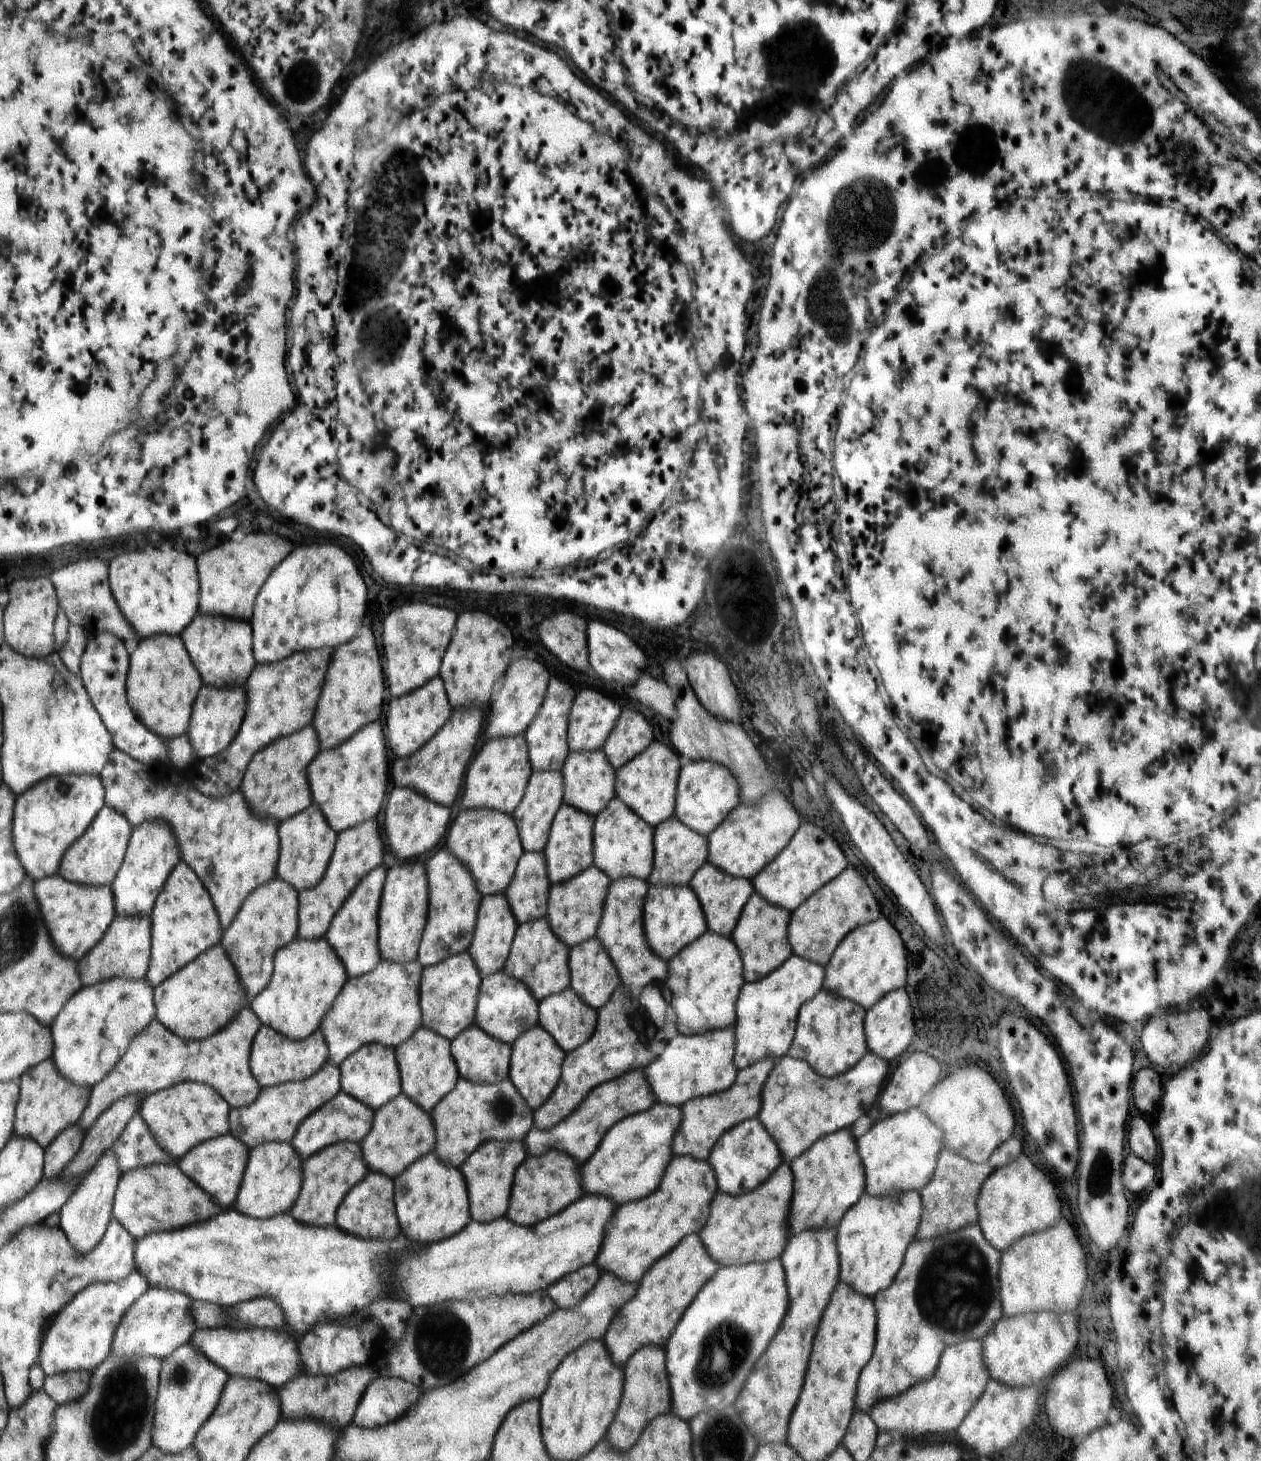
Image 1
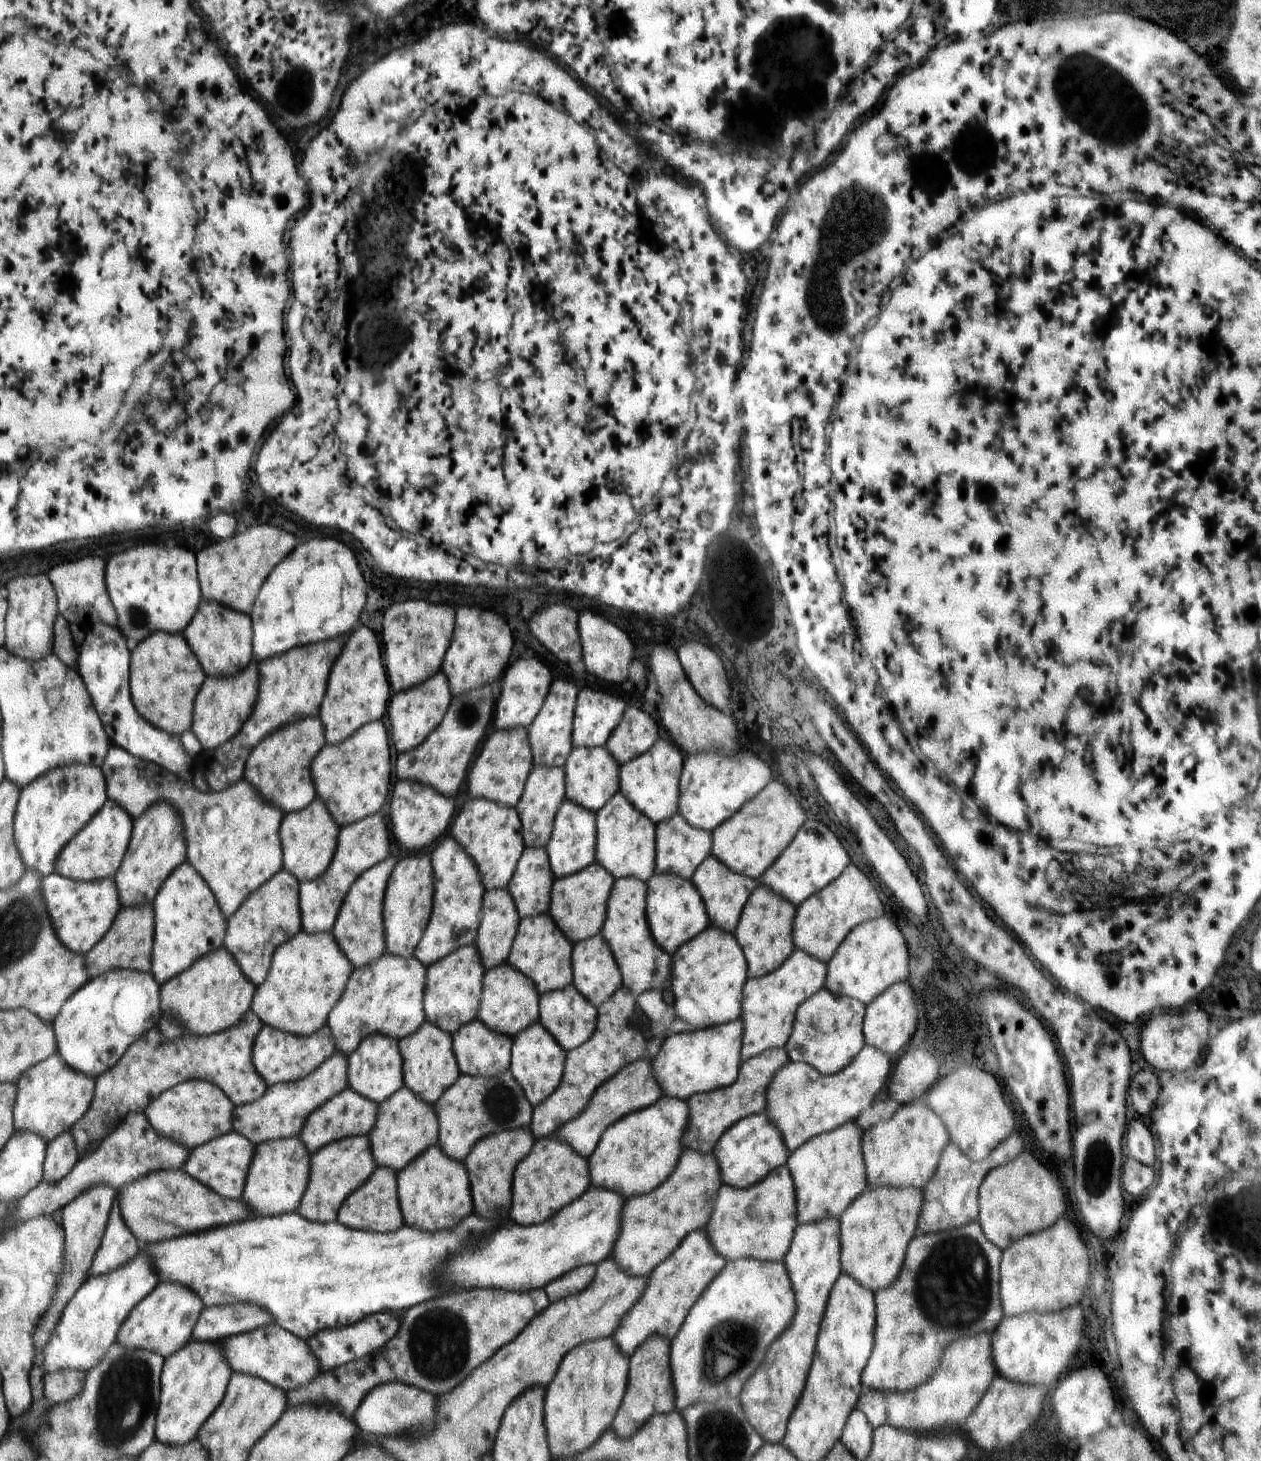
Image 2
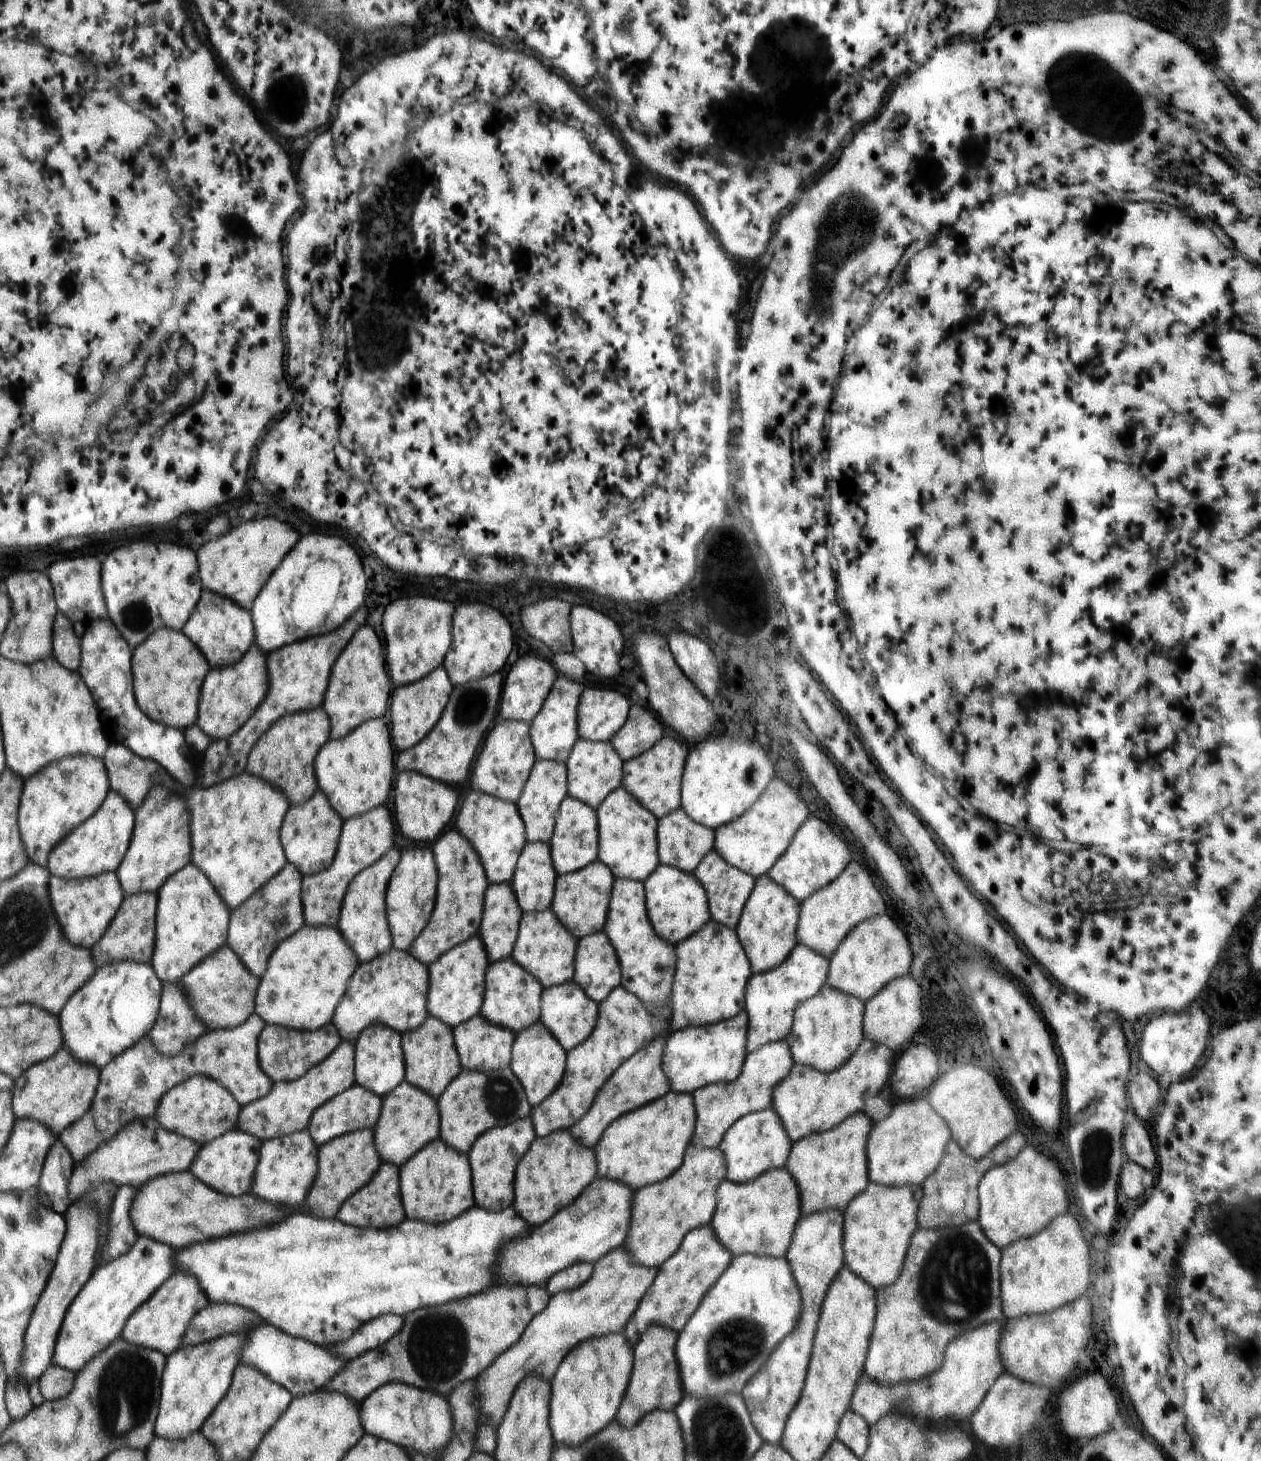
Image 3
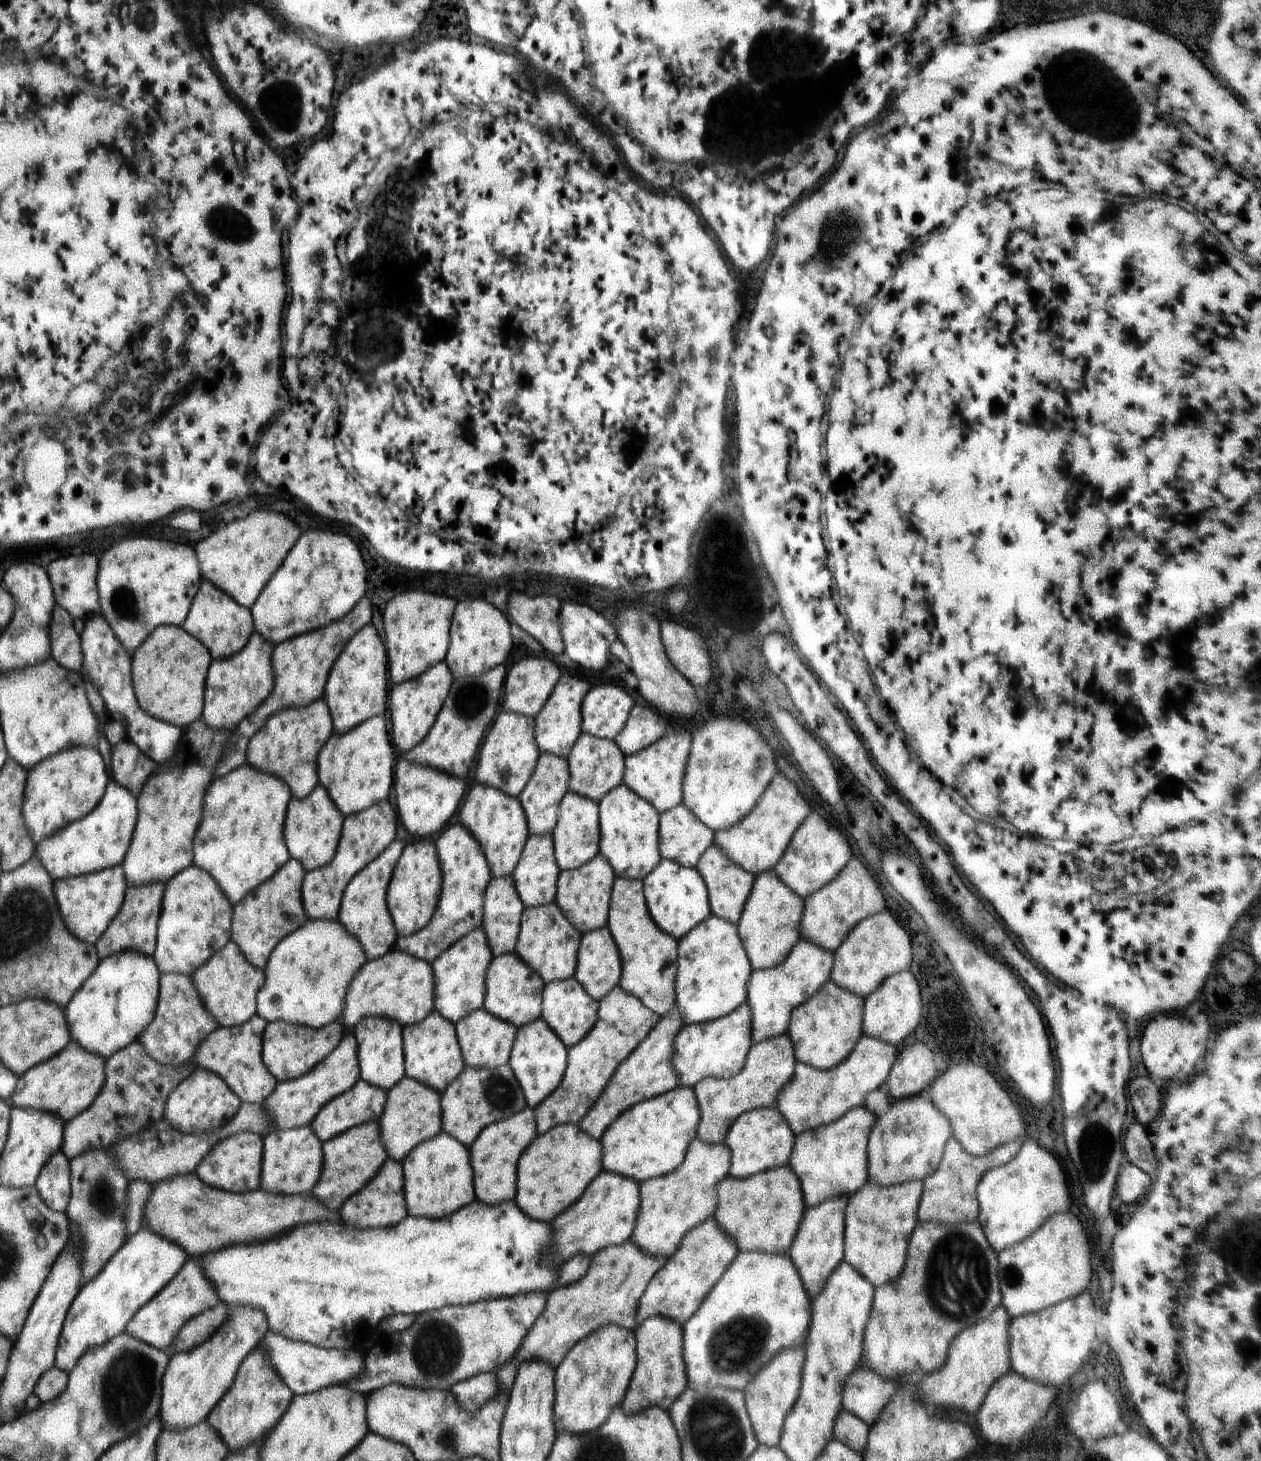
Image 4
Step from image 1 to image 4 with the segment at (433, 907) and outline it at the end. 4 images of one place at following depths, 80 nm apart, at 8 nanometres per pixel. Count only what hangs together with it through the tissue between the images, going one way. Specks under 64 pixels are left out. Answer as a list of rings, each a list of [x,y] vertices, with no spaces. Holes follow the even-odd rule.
[[[452,822],[450,828],[434,842],[438,844],[437,853],[442,860],[442,872],[446,872],[446,888],[442,889],[442,904],[437,904],[438,916],[430,919],[430,928],[421,928],[410,936],[400,937],[396,942],[396,949],[406,951],[433,964],[448,948],[458,943],[462,938],[482,926],[482,898],[484,890],[488,890],[492,880],[492,873],[485,853],[478,844],[473,833],[460,822]]]

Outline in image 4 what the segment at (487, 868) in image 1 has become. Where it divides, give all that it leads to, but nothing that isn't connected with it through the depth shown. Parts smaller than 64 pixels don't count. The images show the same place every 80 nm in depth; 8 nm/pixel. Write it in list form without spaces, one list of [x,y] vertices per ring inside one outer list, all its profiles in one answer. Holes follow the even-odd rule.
[[[474,784],[459,810],[456,821],[469,829],[481,845],[489,863],[492,878],[511,876],[521,860],[530,835],[528,817],[521,808],[521,801],[501,790]]]

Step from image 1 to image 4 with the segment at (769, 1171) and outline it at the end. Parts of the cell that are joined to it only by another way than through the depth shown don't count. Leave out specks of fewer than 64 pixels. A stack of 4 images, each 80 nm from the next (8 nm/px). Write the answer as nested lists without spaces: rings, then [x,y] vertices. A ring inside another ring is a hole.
[[[777,1107],[746,1111],[732,1124],[728,1138],[724,1140],[724,1144],[732,1153],[729,1174],[732,1177],[746,1179],[762,1171],[786,1167],[786,1164],[789,1164],[788,1160],[792,1158],[795,1143],[793,1129]]]

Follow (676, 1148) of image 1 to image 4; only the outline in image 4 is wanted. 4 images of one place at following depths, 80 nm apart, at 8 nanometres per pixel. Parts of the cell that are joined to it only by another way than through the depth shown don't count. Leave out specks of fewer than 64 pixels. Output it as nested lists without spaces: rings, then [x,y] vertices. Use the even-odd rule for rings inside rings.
[[[788,1034],[766,1039],[752,1046],[748,1062],[743,1070],[732,1079],[702,1079],[694,1086],[697,1103],[700,1105],[701,1120],[696,1138],[710,1144],[724,1143],[732,1124],[746,1111],[777,1106],[777,1096],[796,1074],[797,1057]]]

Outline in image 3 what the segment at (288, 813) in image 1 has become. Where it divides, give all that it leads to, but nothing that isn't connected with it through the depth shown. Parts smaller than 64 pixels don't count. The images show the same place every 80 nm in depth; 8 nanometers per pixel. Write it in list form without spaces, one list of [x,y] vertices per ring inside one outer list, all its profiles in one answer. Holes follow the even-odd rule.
[[[318,708],[312,712],[302,711],[282,717],[278,724],[274,723],[269,728],[270,732],[266,731],[264,736],[257,740],[256,746],[249,752],[245,771],[280,789],[290,805],[308,803],[318,788],[314,778],[314,758],[318,750],[331,738],[330,720],[324,712],[322,708]]]

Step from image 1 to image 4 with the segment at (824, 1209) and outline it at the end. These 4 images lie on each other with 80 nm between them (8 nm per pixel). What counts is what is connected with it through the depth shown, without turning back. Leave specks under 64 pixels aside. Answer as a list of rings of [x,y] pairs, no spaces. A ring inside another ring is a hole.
[[[865,1106],[856,1107],[834,1123],[805,1130],[802,1136],[796,1136],[788,1166],[801,1181],[806,1210],[830,1199],[850,1197],[869,1182],[867,1142],[877,1119]]]

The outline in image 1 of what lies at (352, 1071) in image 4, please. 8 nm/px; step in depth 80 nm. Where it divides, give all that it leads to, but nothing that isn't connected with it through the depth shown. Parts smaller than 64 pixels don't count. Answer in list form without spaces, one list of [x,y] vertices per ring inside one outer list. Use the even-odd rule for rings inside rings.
[[[332,1061],[303,1081],[280,1083],[273,1087],[262,1089],[256,1102],[250,1106],[232,1109],[229,1115],[232,1136],[242,1140],[250,1150],[260,1143],[278,1142],[290,1143],[296,1134],[300,1123],[308,1119],[313,1112],[332,1100],[341,1092],[341,1070]]]

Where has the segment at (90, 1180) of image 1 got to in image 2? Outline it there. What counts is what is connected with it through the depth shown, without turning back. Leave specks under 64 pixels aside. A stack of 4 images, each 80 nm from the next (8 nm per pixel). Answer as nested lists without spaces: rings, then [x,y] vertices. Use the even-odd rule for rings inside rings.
[[[100,1183],[78,1194],[62,1209],[61,1227],[65,1233],[66,1252],[65,1274],[51,1306],[45,1312],[41,1322],[37,1324],[34,1334],[35,1351],[37,1352],[34,1366],[36,1367],[42,1367],[44,1364],[44,1352],[48,1348],[49,1340],[52,1339],[54,1327],[59,1324],[62,1309],[76,1294],[78,1287],[82,1286],[88,1278],[87,1272],[92,1267],[98,1247],[104,1241],[105,1228],[109,1224],[109,1216],[115,1206],[117,1196],[118,1192],[115,1188],[110,1187],[109,1184]]]

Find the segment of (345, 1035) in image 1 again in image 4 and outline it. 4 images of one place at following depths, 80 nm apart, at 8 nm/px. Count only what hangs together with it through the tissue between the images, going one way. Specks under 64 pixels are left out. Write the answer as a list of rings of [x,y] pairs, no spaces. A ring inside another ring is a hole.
[[[400,949],[390,950],[380,958],[366,961],[345,996],[340,1024],[355,1028],[367,1017],[386,1017],[402,1026],[422,1023],[434,1011],[436,978],[433,965]]]

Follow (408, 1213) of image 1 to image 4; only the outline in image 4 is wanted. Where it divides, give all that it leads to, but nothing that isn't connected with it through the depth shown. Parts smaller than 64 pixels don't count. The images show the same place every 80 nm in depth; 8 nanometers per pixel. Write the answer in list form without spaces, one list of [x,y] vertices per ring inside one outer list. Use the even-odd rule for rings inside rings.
[[[444,1131],[420,1146],[418,1152],[410,1152],[412,1156],[401,1162],[405,1165],[405,1203],[410,1216],[444,1218],[468,1207],[475,1199],[469,1149]]]

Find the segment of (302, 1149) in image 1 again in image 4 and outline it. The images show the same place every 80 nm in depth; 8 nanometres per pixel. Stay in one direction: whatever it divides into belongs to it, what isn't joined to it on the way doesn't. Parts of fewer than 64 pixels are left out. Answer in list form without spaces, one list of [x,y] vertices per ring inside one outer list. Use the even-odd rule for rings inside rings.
[[[360,1080],[349,1091],[346,1091],[344,1095],[337,1096],[332,1102],[326,1103],[318,1111],[310,1126],[317,1133],[318,1140],[321,1140],[324,1144],[327,1140],[344,1134],[352,1127],[357,1127],[370,1121],[378,1121],[384,1114],[385,1102],[387,1100],[388,1092],[371,1085],[369,1081]]]

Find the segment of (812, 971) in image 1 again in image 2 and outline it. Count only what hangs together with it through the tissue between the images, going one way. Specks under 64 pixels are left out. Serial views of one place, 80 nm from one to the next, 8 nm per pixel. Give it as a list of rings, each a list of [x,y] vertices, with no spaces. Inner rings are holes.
[[[796,949],[777,971],[745,979],[741,1000],[741,1022],[744,1024],[744,1046],[741,1062],[754,1059],[769,1049],[785,1048],[800,1004],[825,986],[828,964],[803,950]]]

